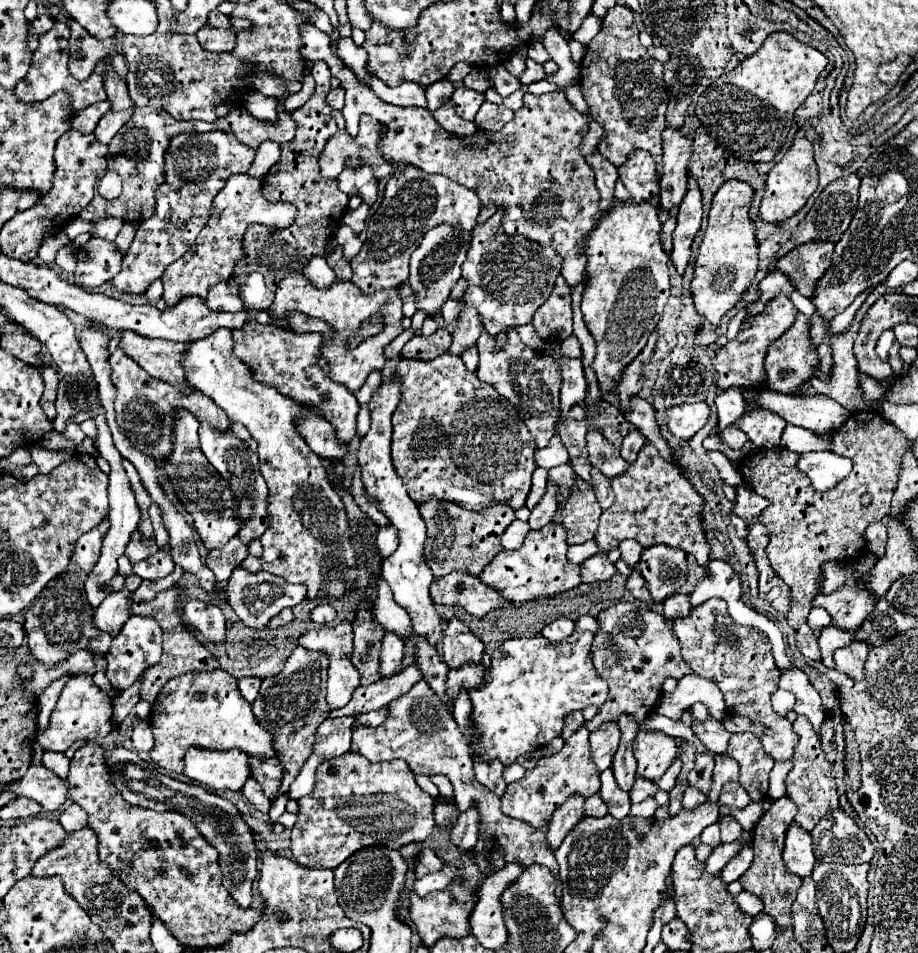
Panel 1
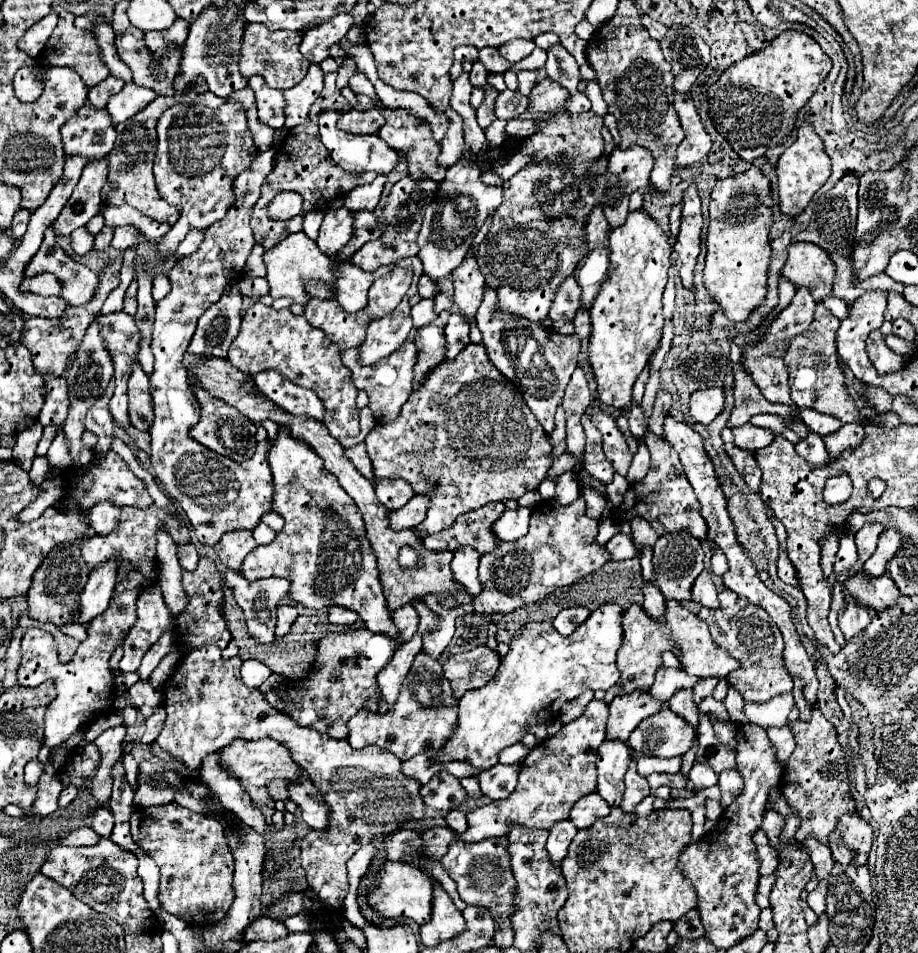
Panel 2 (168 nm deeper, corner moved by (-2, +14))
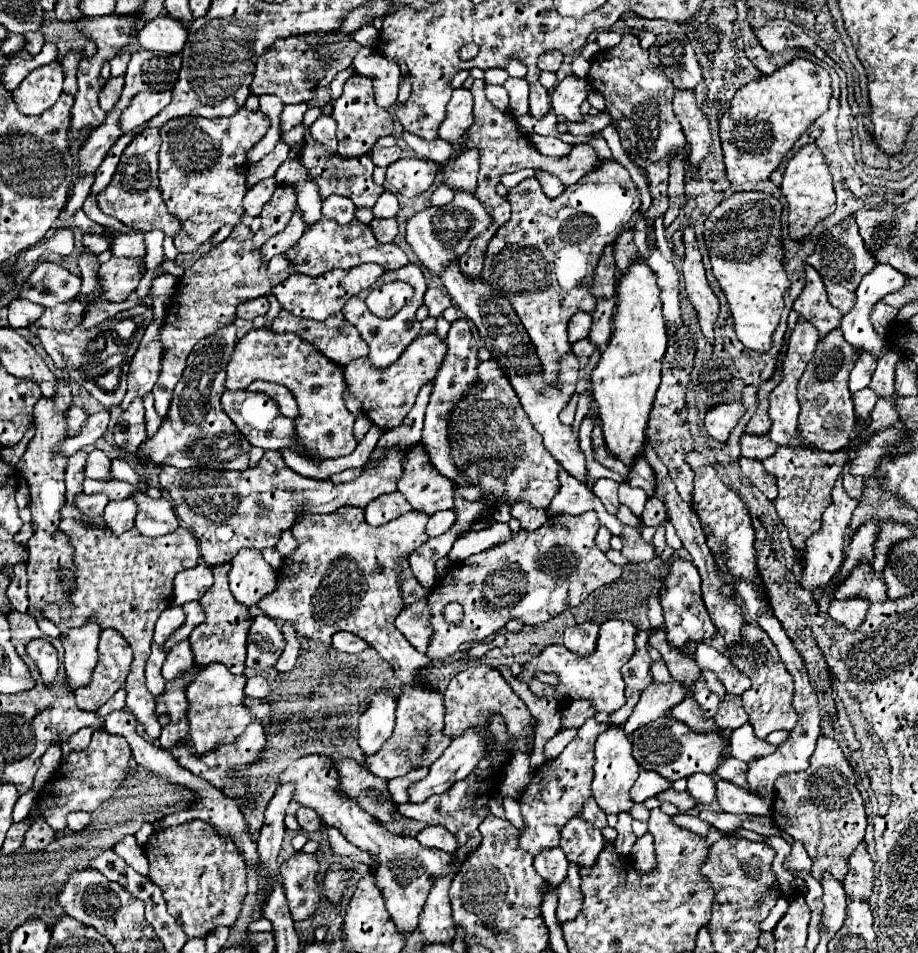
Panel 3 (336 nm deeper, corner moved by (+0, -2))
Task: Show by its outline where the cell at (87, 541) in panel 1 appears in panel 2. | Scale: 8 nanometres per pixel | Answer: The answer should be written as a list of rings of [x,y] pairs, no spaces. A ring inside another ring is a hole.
[[[103,500],[91,508],[89,524],[97,534],[105,534],[105,532],[111,532],[119,524],[119,516],[121,516],[121,508]]]

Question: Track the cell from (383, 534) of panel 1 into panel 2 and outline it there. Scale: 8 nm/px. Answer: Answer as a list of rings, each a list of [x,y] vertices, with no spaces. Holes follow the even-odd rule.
[[[413,496],[403,508],[389,514],[391,528],[393,530],[403,530],[403,528],[415,528],[417,524],[421,524],[427,516],[429,502],[431,500],[427,496]]]

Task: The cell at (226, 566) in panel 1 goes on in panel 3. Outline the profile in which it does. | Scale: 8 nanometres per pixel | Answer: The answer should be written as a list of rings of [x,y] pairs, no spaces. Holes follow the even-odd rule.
[[[241,550],[229,562],[229,584],[237,602],[245,606],[257,604],[259,596],[265,596],[275,588],[275,568],[271,568],[259,550]]]

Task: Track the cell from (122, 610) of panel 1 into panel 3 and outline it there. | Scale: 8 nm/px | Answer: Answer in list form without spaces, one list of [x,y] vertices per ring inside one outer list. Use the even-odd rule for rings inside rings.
[[[103,630],[99,638],[99,660],[91,682],[75,688],[75,700],[81,710],[99,710],[125,682],[133,650],[117,630]]]

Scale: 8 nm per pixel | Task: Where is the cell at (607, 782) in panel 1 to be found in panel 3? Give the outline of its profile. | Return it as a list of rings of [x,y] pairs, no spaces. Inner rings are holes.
[[[609,728],[605,730],[597,742],[595,742],[595,766],[593,766],[593,798],[597,800],[599,808],[605,812],[605,814],[619,814],[619,812],[625,812],[625,810],[631,810],[633,808],[633,800],[629,796],[629,790],[633,786],[633,782],[637,780],[639,776],[639,766],[637,762],[633,760],[633,754],[631,754],[631,742],[629,738],[621,732],[621,728]]]

